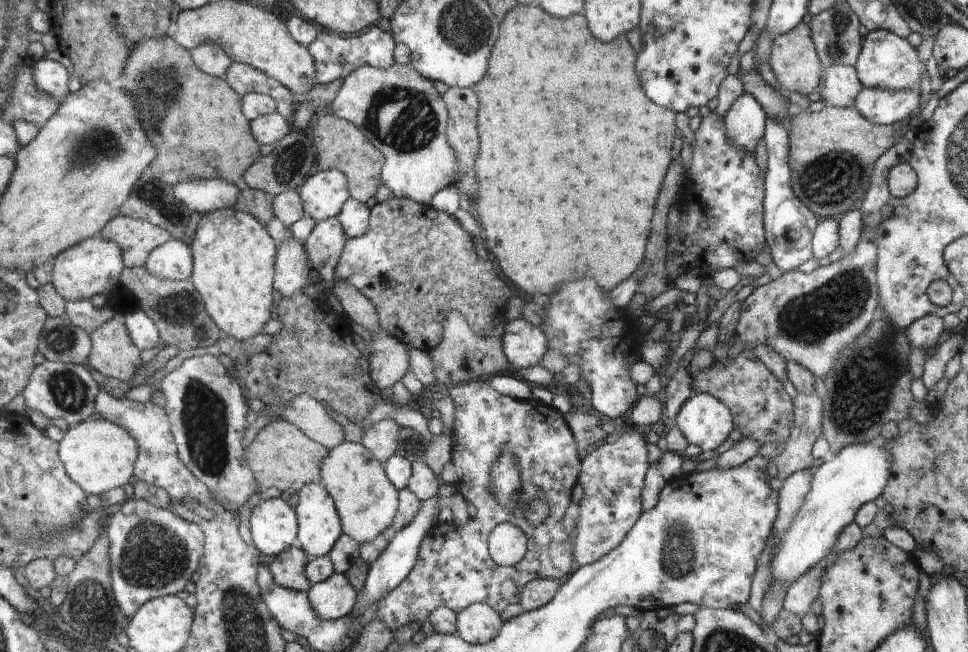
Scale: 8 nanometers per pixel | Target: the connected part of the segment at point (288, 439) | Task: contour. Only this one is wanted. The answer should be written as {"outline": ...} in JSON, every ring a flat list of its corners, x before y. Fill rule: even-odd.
{"outline":[[284,418,272,420,256,434,253,442,246,448,247,466,252,469,259,490,287,488,299,491,306,484,321,484,320,462,330,451,320,443,314,442,290,421]]}

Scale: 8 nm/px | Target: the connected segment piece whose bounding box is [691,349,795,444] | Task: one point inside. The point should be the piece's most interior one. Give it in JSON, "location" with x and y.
{"location":[762,410]}

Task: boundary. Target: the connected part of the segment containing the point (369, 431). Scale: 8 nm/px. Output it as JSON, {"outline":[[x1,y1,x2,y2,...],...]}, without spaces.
{"outline":[[388,417,365,429,361,442,381,463,385,463,399,450,401,430,402,427]]}

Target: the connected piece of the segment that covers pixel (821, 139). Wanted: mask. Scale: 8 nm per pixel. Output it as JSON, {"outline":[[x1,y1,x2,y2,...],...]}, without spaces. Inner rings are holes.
{"outline":[[827,106,819,112,804,111,788,120,789,131,789,167,791,170,791,187,794,194,818,219,840,218,854,208,870,189,870,176,874,162,879,160,888,148,894,144,892,125,877,125,870,122,855,108]]}

